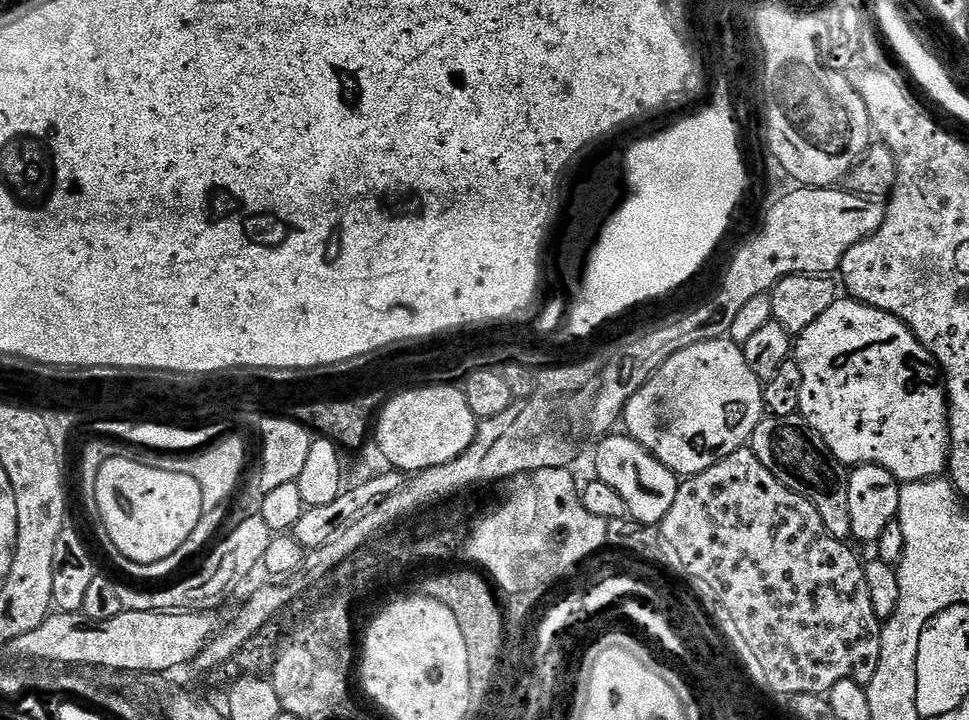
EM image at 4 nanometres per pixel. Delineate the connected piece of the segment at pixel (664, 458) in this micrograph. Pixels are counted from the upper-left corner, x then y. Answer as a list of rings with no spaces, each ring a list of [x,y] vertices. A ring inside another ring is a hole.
[[[721,338],[678,350],[630,398],[622,428],[662,466],[687,478],[745,447],[765,416],[764,385],[746,366],[743,347]]]

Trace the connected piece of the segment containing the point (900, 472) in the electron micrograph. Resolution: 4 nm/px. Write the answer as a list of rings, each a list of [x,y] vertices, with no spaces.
[[[838,298],[832,303],[830,310],[826,310],[826,314],[818,318],[818,322],[806,326],[806,330],[800,333],[794,344],[794,358],[802,374],[802,402],[799,415],[803,416],[806,423],[822,438],[822,442],[830,446],[834,458],[838,458],[841,464],[845,466],[877,464],[890,470],[890,474],[894,474],[894,478],[904,484],[912,484],[916,480],[931,480],[939,477],[947,469],[950,447],[948,443],[948,393],[942,383],[936,361],[918,342],[916,335],[898,318],[894,318],[894,314],[851,298]]]

